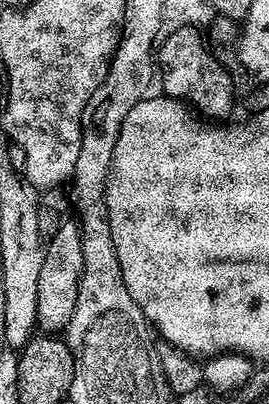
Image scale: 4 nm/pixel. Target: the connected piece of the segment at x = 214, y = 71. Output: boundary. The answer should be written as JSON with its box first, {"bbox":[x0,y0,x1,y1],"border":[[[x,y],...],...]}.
{"bbox":[157,28,237,121],"border":[[[200,28],[178,29],[163,37],[157,47],[157,67],[161,72],[162,94],[166,98],[178,99],[211,121],[222,120],[219,119],[222,115],[230,113],[237,88],[231,81],[231,73],[212,55],[212,49]]]}

